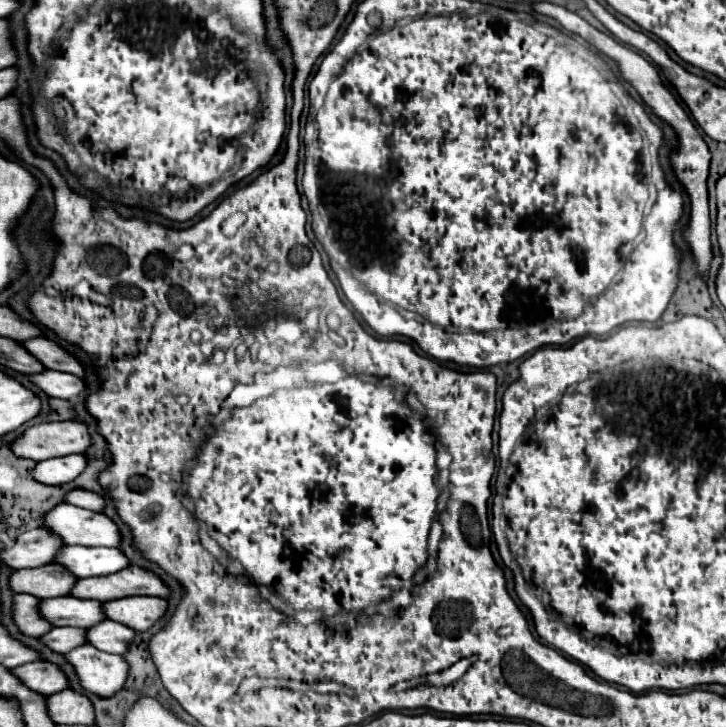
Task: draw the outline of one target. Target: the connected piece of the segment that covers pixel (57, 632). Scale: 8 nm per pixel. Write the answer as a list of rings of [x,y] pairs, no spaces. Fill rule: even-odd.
[[[54,627],[42,637],[42,641],[58,653],[68,653],[86,643],[86,629],[80,627]]]

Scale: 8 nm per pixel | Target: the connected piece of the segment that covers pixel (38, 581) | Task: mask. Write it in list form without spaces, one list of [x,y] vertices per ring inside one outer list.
[[[48,563],[34,569],[14,571],[10,577],[10,585],[14,593],[32,593],[42,599],[50,597],[64,597],[70,595],[72,587],[76,585],[78,577],[72,575],[60,563]]]

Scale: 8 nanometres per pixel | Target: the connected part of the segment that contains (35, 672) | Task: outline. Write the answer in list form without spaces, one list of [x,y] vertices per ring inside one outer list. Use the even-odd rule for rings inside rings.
[[[36,661],[36,663],[26,663],[14,669],[14,673],[34,691],[42,695],[54,695],[70,687],[68,677],[64,671],[50,661]]]

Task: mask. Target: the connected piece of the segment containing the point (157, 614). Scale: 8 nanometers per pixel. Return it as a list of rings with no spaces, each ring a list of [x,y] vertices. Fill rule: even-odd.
[[[124,597],[104,605],[108,619],[124,623],[136,631],[148,631],[168,611],[168,603],[162,597]]]

